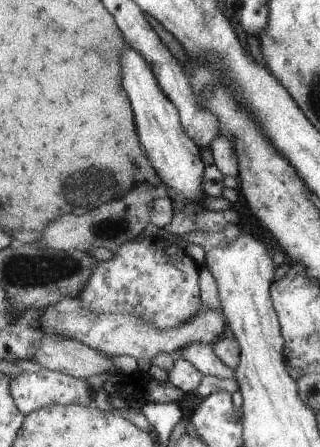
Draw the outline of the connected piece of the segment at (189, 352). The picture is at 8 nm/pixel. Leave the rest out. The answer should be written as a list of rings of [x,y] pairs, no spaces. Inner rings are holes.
[[[213,343],[188,344],[180,351],[181,358],[193,364],[203,375],[234,378],[233,370],[228,368],[213,351]]]

